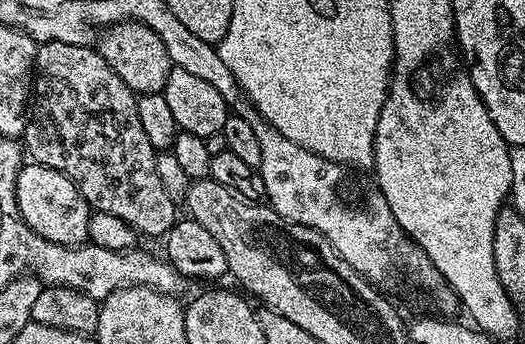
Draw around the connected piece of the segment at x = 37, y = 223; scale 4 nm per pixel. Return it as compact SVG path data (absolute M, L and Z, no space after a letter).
M29 162L21 166L16 178L16 204L24 224L46 241L54 241L63 247L78 247L88 237L88 202L78 189L60 171Z

